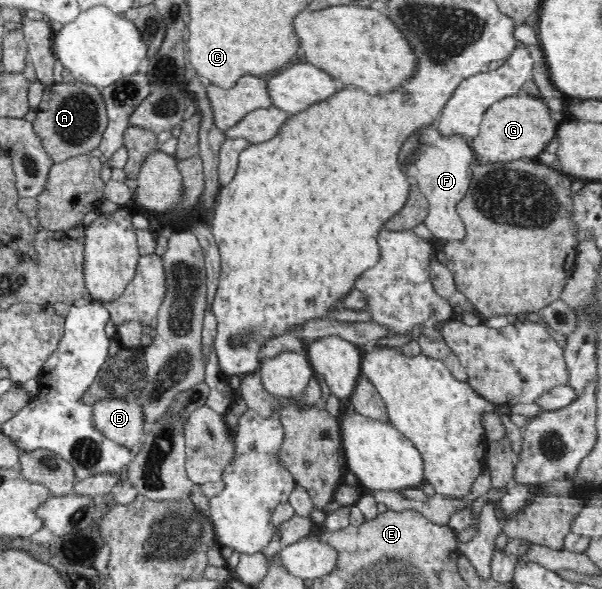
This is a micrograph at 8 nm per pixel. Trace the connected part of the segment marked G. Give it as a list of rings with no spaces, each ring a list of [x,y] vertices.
[[[520,89],[487,107],[479,122],[479,132],[468,144],[476,157],[488,162],[533,160],[545,148],[546,142],[550,141],[558,124],[541,99]]]

